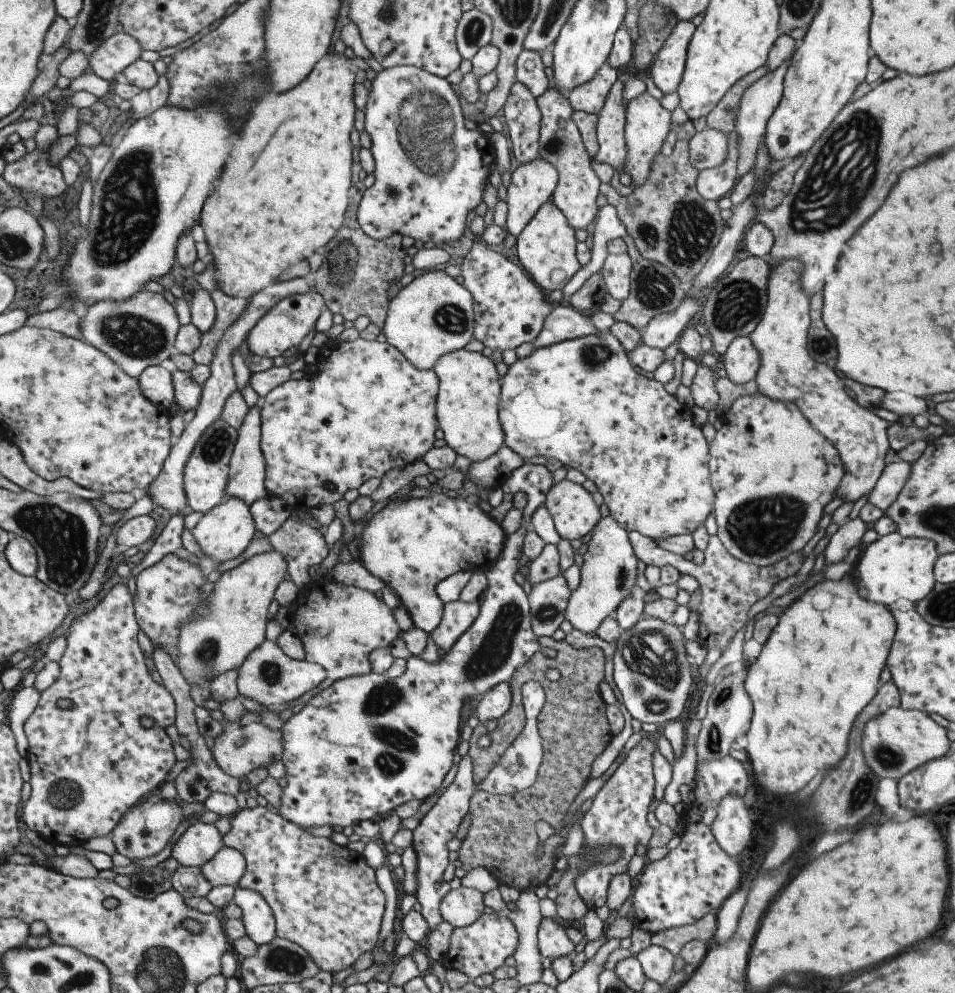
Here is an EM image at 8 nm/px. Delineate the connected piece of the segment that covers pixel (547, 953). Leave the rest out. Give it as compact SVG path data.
M553 917L542 918L538 930L538 948L543 958L572 957L575 954L576 944L568 938L564 927Z

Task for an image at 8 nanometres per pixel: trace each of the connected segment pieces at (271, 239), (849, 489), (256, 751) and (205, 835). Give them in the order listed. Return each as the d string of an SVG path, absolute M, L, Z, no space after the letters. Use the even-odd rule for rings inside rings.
M327 53L314 66L308 78L286 94L264 98L248 118L230 162L220 178L216 198L206 202L200 224L206 228L211 259L218 273L218 288L232 298L250 300L260 290L277 283L290 266L315 253L325 254L326 247L344 223L352 186L354 152L350 132L355 124L357 107L354 102L355 70L351 53L344 56Z
M782 260L778 262L778 266L769 268L766 310L762 320L749 336L752 346L760 354L760 369L755 380L758 392L762 396L794 404L812 424L812 427L838 450L842 466L844 466L844 476L842 476L840 486L836 488L833 506L847 502L854 504L861 497L870 495L886 468L884 460L890 449L887 434L890 422L876 416L871 408L860 406L856 399L846 392L843 377L830 369L826 363L816 362L808 353L806 340L811 326L810 299L800 286L802 268L804 266L798 260Z
M264 707L258 714L246 711L240 720L234 722L224 720L224 730L220 736L214 738L214 746L211 748L216 764L229 776L240 779L258 768L267 768L272 760L281 760L284 724L280 716L268 707Z
M196 821L174 844L171 856L176 866L202 867L222 848L222 836L216 826Z

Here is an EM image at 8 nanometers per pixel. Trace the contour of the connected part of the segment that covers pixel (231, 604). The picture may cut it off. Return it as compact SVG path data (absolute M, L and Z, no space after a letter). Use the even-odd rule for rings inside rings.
M274 549L256 554L237 568L221 574L211 594L203 596L206 602L196 608L198 618L182 624L178 634L176 664L188 684L202 686L220 674L238 671L252 650L265 642L268 609L275 600L278 584L287 579L286 573L286 560Z

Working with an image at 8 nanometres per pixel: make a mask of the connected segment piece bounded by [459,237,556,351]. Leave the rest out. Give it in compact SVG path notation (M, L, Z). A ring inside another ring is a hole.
M473 238L473 246L459 265L464 287L474 298L474 339L490 350L515 350L524 342L534 341L542 331L546 316L555 304L546 302L547 294L510 262L504 254L491 250L480 238Z

